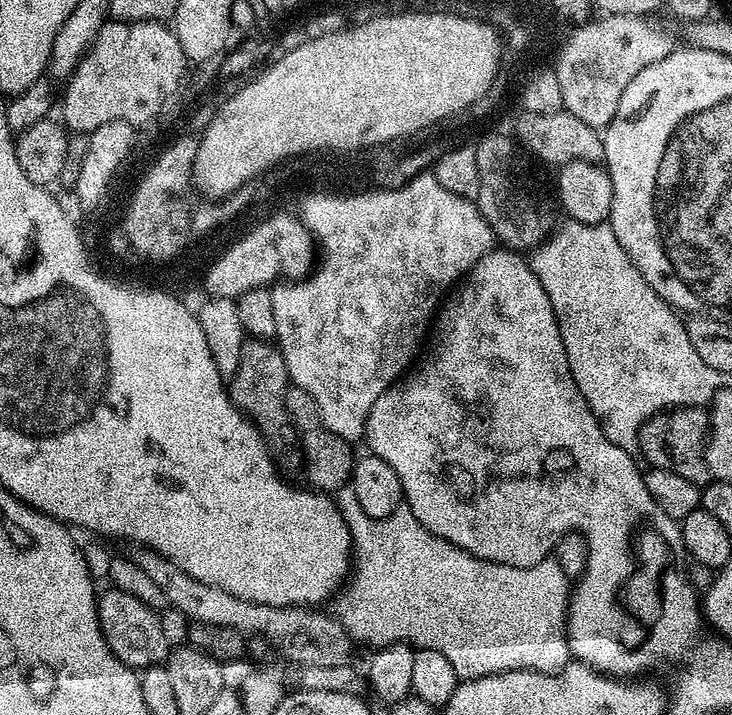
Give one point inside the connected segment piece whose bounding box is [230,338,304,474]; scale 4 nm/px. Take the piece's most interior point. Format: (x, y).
(258, 388)

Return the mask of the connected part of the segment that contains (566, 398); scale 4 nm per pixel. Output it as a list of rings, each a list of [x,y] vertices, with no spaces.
[[[512,250],[490,251],[459,281],[458,287],[443,301],[442,307],[434,317],[434,327],[431,329],[430,343],[427,345],[428,353],[426,348],[423,355],[415,361],[414,367],[405,371],[399,382],[391,384],[386,391],[378,394],[378,402],[370,406],[370,414],[364,427],[363,443],[368,444],[367,451],[371,455],[382,458],[382,462],[387,462],[394,470],[394,474],[398,474],[398,482],[402,482],[404,491],[403,503],[412,511],[414,518],[418,518],[418,522],[426,526],[426,530],[430,530],[438,538],[449,540],[454,546],[466,550],[480,560],[532,568],[553,555],[560,537],[560,520],[552,516],[552,508],[556,508],[556,500],[552,500],[552,484],[556,484],[556,488],[564,488],[568,472],[572,472],[572,480],[588,480],[588,476],[612,480],[612,484],[620,484],[620,492],[624,492],[628,500],[652,499],[650,490],[646,490],[641,465],[639,463],[636,465],[632,461],[635,460],[633,453],[622,450],[622,446],[614,446],[614,442],[610,442],[606,434],[602,434],[602,426],[594,418],[586,398],[582,398],[582,390],[578,390],[570,374],[566,346],[562,342],[556,315],[550,306],[550,298],[546,290],[542,290],[542,282],[538,282],[538,278],[532,273],[531,263],[520,256],[523,255]]]

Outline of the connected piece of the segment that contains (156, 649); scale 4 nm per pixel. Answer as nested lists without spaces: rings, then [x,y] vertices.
[[[109,587],[108,592],[101,591],[96,601],[96,613],[100,619],[100,629],[110,646],[110,650],[123,664],[133,670],[143,670],[152,664],[164,664],[168,659],[170,643],[168,632],[160,621],[161,613],[155,608],[138,602],[130,594]]]

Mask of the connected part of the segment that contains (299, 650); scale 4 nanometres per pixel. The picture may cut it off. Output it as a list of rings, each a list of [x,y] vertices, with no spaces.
[[[133,547],[130,555],[134,562],[138,562],[138,566],[142,566],[142,571],[162,589],[162,594],[166,594],[168,608],[177,608],[185,616],[185,621],[230,626],[245,634],[253,632],[256,636],[265,636],[286,659],[293,660],[293,665],[296,666],[342,666],[353,659],[354,642],[335,615],[328,613],[327,616],[320,612],[324,610],[317,610],[312,606],[277,606],[238,598],[218,586],[198,582],[198,578],[186,574],[181,568],[174,566],[174,562],[159,556],[151,548]]]

